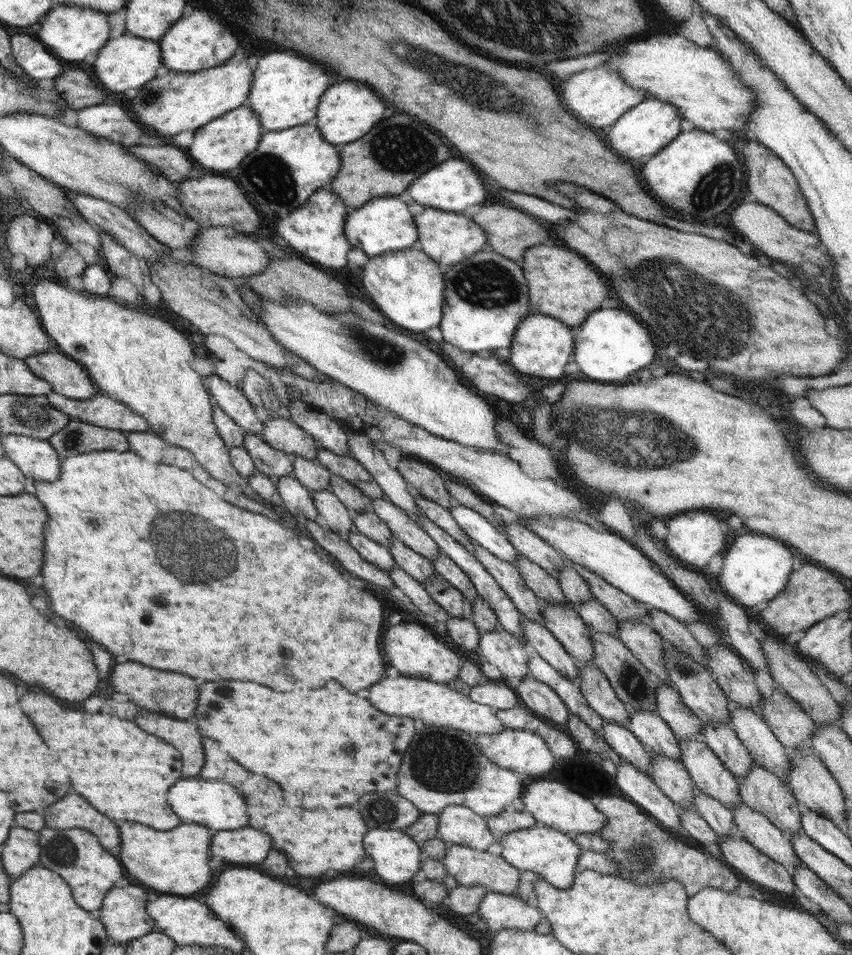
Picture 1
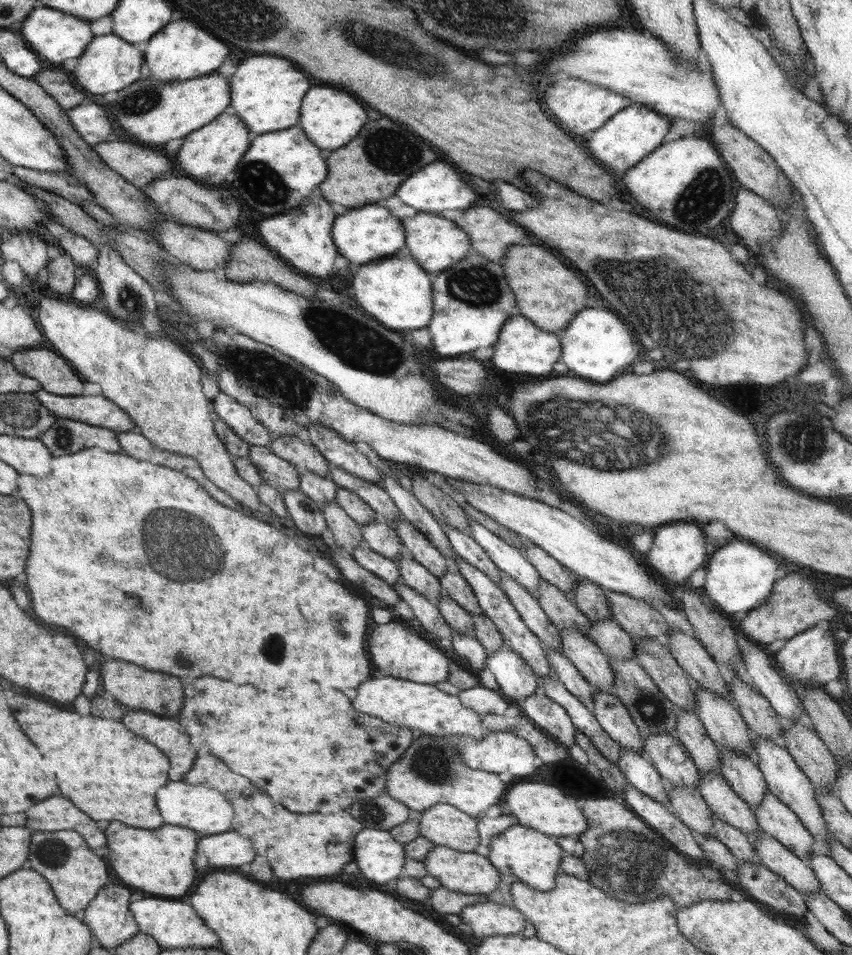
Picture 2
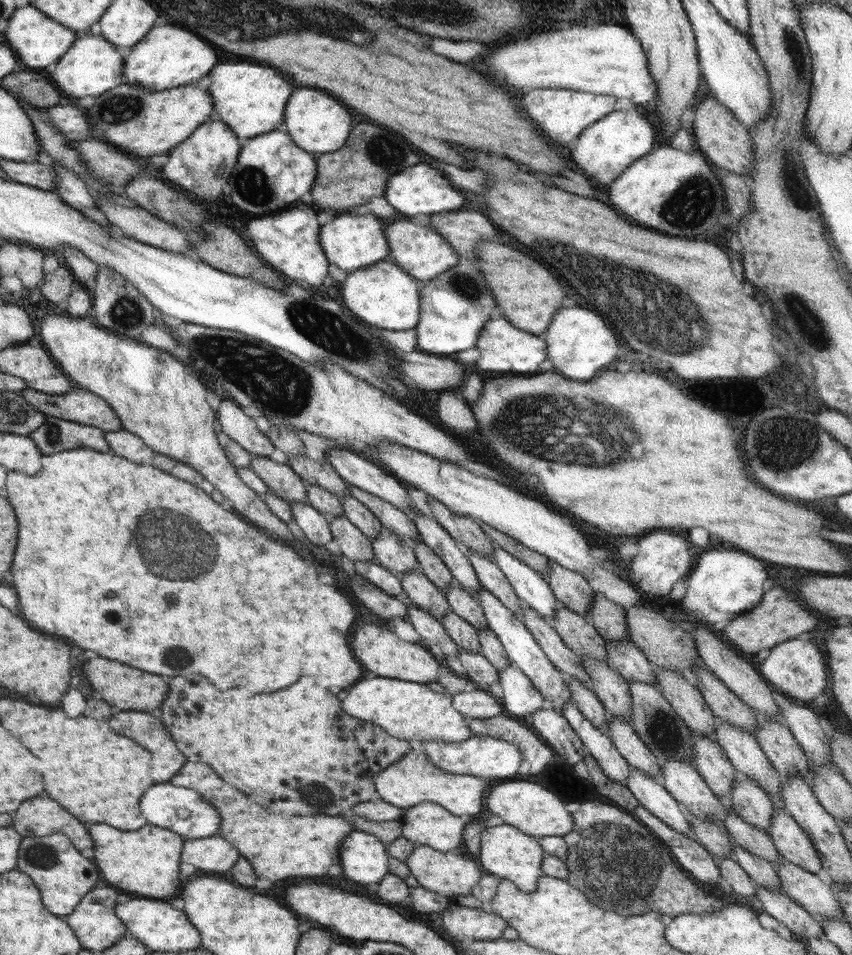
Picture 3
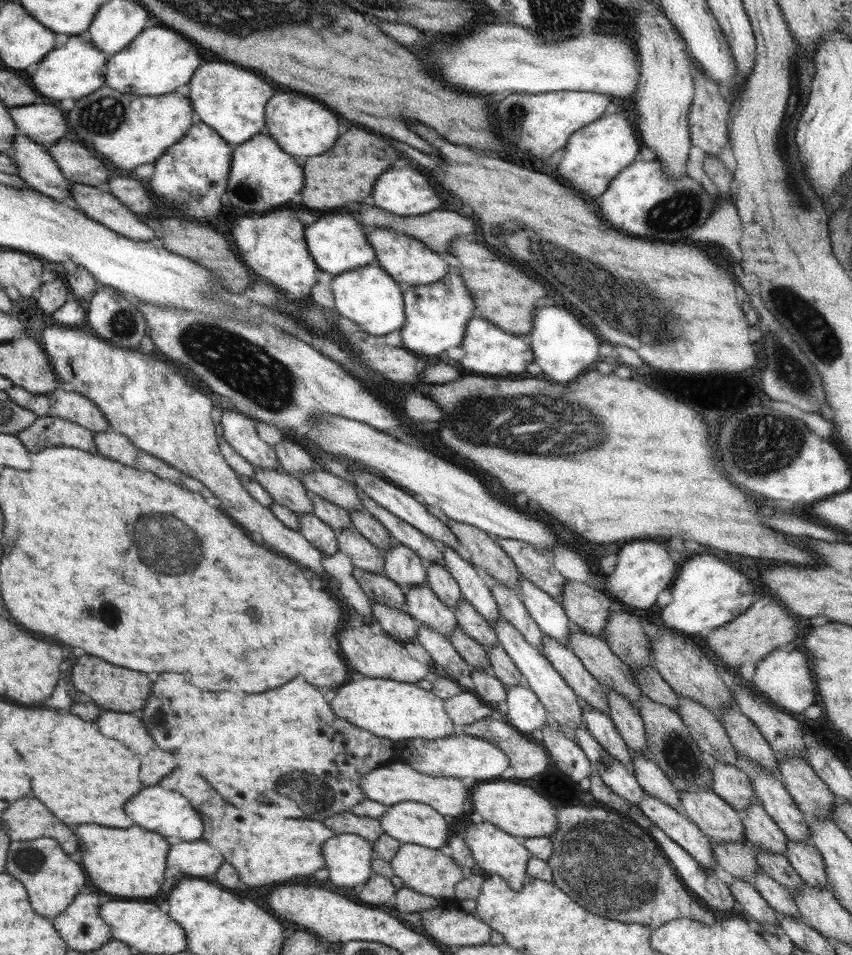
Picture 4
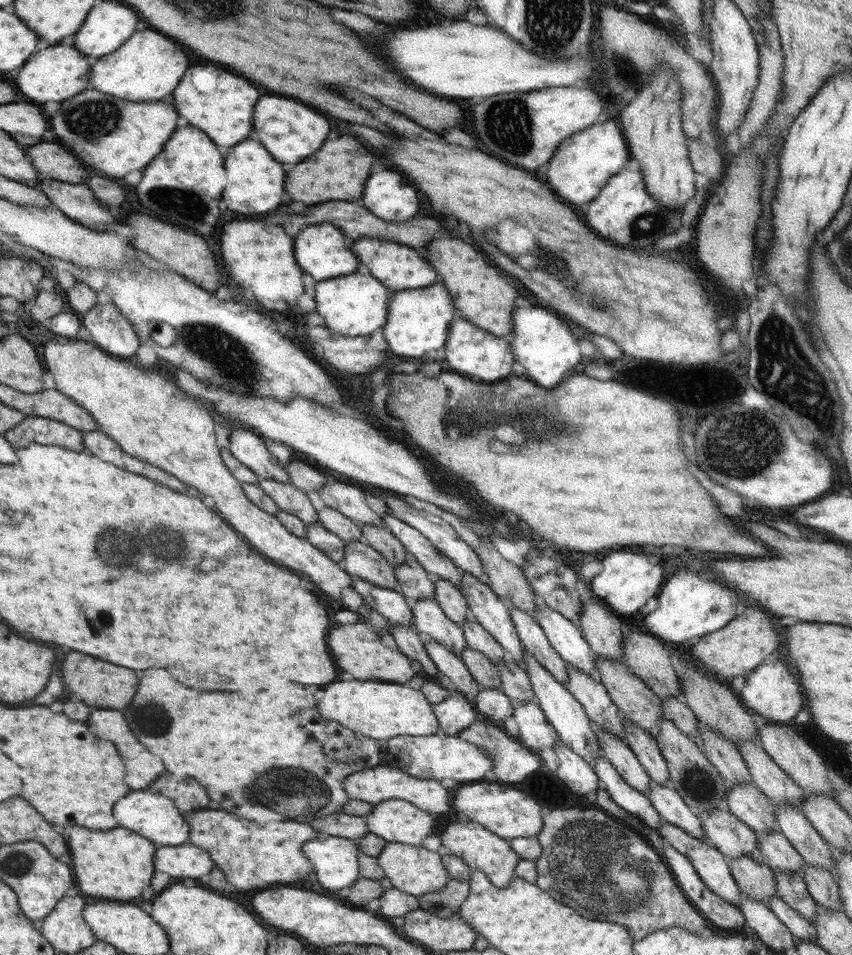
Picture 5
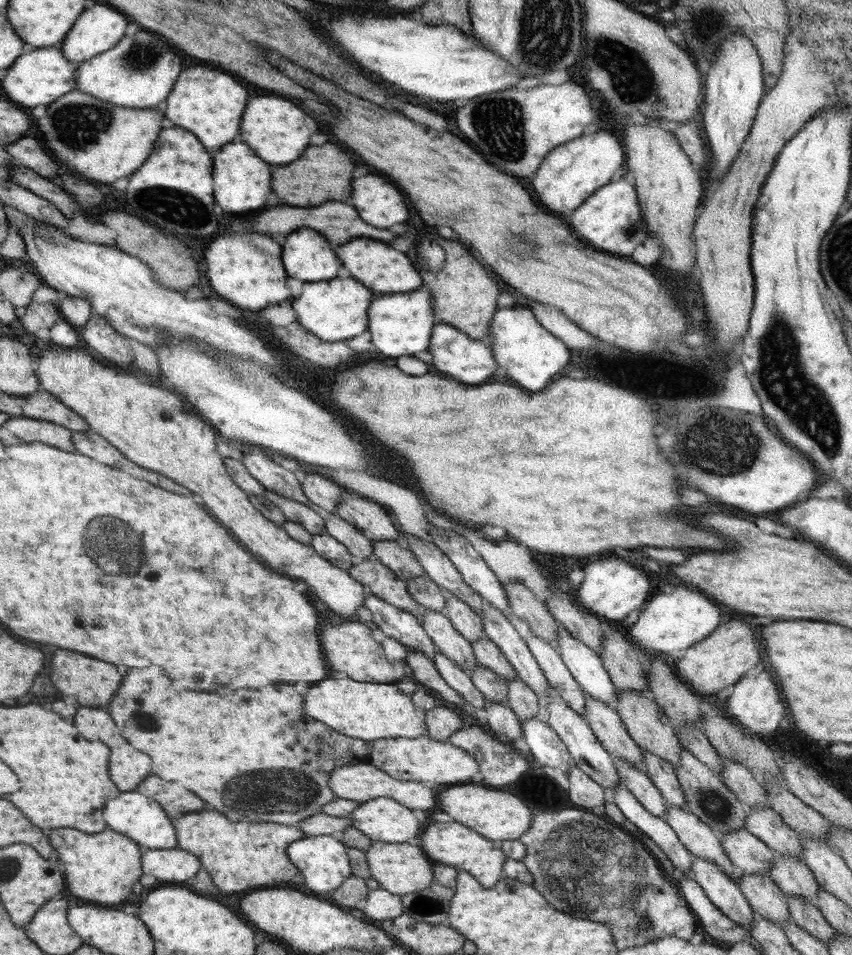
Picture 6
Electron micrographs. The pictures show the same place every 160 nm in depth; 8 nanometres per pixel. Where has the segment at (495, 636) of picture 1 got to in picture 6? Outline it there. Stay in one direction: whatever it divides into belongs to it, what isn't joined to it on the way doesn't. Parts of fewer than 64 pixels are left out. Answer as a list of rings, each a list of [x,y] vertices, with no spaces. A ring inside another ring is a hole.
[[[537,716],[524,721],[521,730],[526,744],[530,747],[532,759],[544,767],[559,768],[568,775],[574,761],[556,732],[542,723]]]

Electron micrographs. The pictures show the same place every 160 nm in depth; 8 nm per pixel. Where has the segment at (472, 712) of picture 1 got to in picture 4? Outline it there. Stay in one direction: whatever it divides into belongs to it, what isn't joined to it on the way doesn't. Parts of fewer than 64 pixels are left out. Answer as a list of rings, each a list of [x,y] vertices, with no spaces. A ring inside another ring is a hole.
[[[362,678],[342,686],[332,700],[332,710],[358,728],[366,729],[374,736],[384,737],[392,742],[424,739],[444,740],[454,735],[455,725],[446,714],[443,697],[438,698],[414,684],[404,681]]]

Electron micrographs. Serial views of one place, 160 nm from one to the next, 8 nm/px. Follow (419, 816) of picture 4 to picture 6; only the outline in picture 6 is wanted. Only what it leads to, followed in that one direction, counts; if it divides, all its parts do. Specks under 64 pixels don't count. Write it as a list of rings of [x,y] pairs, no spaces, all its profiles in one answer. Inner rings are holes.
[[[389,798],[360,803],[348,817],[351,825],[373,842],[404,844],[422,832],[414,810]]]

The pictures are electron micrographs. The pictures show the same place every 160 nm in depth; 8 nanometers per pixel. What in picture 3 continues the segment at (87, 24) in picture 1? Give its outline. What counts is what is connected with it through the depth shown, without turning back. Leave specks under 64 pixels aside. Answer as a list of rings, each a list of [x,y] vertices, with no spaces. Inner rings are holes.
[[[27,5],[15,8],[14,14],[8,19],[8,30],[4,32],[7,44],[10,45],[19,62],[24,64],[25,69],[42,71],[50,64],[58,61],[68,52],[72,43],[76,40],[76,33],[64,25],[46,16],[40,9]]]

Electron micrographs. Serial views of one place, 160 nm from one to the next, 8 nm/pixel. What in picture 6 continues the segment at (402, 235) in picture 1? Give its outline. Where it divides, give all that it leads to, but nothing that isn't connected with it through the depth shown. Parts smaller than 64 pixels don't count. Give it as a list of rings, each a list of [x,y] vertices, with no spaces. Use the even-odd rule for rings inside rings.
[[[310,228],[292,232],[283,245],[283,264],[287,276],[304,283],[335,279],[343,262],[334,247],[320,232]]]

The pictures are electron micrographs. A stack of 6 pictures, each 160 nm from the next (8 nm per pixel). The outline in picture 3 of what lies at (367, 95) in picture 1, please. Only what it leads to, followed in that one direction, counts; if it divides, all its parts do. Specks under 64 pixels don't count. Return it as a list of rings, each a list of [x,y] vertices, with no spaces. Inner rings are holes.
[[[296,88],[292,92],[292,100],[288,100],[288,108],[285,108],[284,128],[291,136],[296,146],[300,146],[306,152],[334,152],[344,146],[350,130],[350,110],[335,97],[322,94],[318,90],[310,88]]]

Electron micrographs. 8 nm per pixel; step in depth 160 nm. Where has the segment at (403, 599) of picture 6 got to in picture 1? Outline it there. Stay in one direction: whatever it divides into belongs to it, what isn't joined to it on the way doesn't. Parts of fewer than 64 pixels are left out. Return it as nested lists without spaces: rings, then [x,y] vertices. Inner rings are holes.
[[[329,488],[312,490],[311,495],[317,512],[327,520],[328,528],[348,542],[349,534],[355,530],[349,508]]]

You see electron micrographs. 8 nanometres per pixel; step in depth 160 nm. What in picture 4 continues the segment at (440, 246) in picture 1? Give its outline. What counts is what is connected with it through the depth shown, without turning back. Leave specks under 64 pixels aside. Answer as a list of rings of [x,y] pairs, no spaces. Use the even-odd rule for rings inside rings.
[[[376,227],[372,232],[368,232],[367,236],[368,241],[372,244],[372,249],[376,250],[378,266],[401,286],[419,287],[420,285],[436,283],[450,273],[448,270],[450,266],[444,260],[440,260],[440,256],[436,252],[428,249],[428,246],[420,241],[404,235],[404,233]]]

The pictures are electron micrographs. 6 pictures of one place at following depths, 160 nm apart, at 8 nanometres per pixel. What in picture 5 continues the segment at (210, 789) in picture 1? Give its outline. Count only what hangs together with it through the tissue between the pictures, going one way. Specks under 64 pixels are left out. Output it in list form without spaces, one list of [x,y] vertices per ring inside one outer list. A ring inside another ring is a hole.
[[[147,790],[128,793],[120,804],[116,804],[116,816],[120,827],[127,828],[140,836],[148,838],[157,847],[186,845],[190,842],[190,824],[184,820],[182,812],[174,800]]]

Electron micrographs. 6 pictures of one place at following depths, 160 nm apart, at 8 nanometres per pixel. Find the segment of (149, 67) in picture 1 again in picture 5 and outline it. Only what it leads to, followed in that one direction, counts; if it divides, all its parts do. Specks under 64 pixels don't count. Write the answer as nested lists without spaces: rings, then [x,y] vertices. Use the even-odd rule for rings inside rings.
[[[52,45],[36,52],[22,68],[9,77],[15,87],[26,98],[34,100],[34,103],[45,103],[48,100],[61,103],[78,95],[79,92],[92,89],[90,79],[92,60],[73,46]]]

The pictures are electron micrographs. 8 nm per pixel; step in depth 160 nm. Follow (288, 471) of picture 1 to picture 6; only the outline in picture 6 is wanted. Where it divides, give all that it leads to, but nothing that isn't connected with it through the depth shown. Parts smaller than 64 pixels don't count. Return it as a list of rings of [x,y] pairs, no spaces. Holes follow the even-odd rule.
[[[265,490],[264,496],[275,504],[278,508],[281,508],[284,517],[292,522],[297,522],[300,526],[303,526],[310,534],[326,534],[327,527],[326,522],[322,519],[312,508],[306,504],[300,504],[295,500],[290,500],[286,496],[280,496],[271,490]]]

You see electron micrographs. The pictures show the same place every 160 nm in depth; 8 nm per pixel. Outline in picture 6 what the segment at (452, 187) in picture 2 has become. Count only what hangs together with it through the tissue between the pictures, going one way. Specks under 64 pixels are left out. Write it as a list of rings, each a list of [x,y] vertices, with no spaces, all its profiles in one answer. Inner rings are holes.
[[[362,176],[352,180],[352,206],[366,224],[376,228],[390,228],[410,216],[400,190],[380,176]]]

